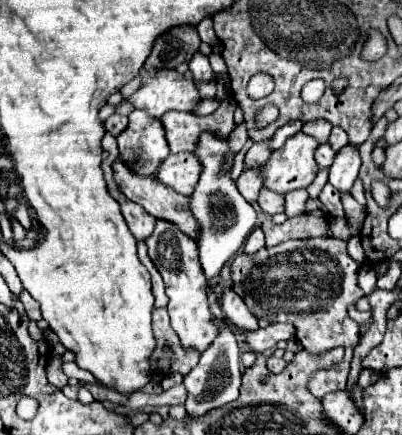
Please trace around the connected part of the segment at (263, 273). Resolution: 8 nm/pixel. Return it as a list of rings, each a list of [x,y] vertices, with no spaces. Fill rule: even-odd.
[[[320,236],[320,238],[306,238],[306,240],[290,240],[282,242],[274,248],[262,248],[256,254],[238,254],[230,266],[232,270],[232,290],[246,302],[250,312],[256,318],[264,318],[268,322],[290,322],[298,330],[298,342],[304,350],[312,356],[324,354],[332,348],[344,348],[344,360],[338,366],[318,370],[308,380],[308,388],[316,398],[322,398],[328,392],[342,390],[346,386],[346,378],[350,372],[352,350],[360,340],[360,326],[348,316],[346,308],[350,302],[360,300],[362,288],[358,286],[358,270],[360,266],[350,258],[348,252],[342,252],[340,238],[334,236]]]

